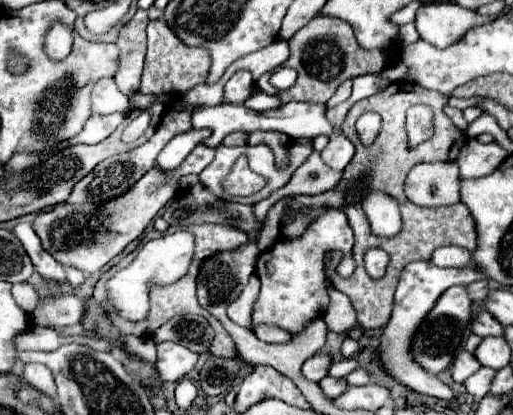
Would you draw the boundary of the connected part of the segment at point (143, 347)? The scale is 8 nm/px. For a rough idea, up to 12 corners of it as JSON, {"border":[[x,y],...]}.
{"border":[[122,336],[126,352],[156,362],[156,344],[150,338]]}

